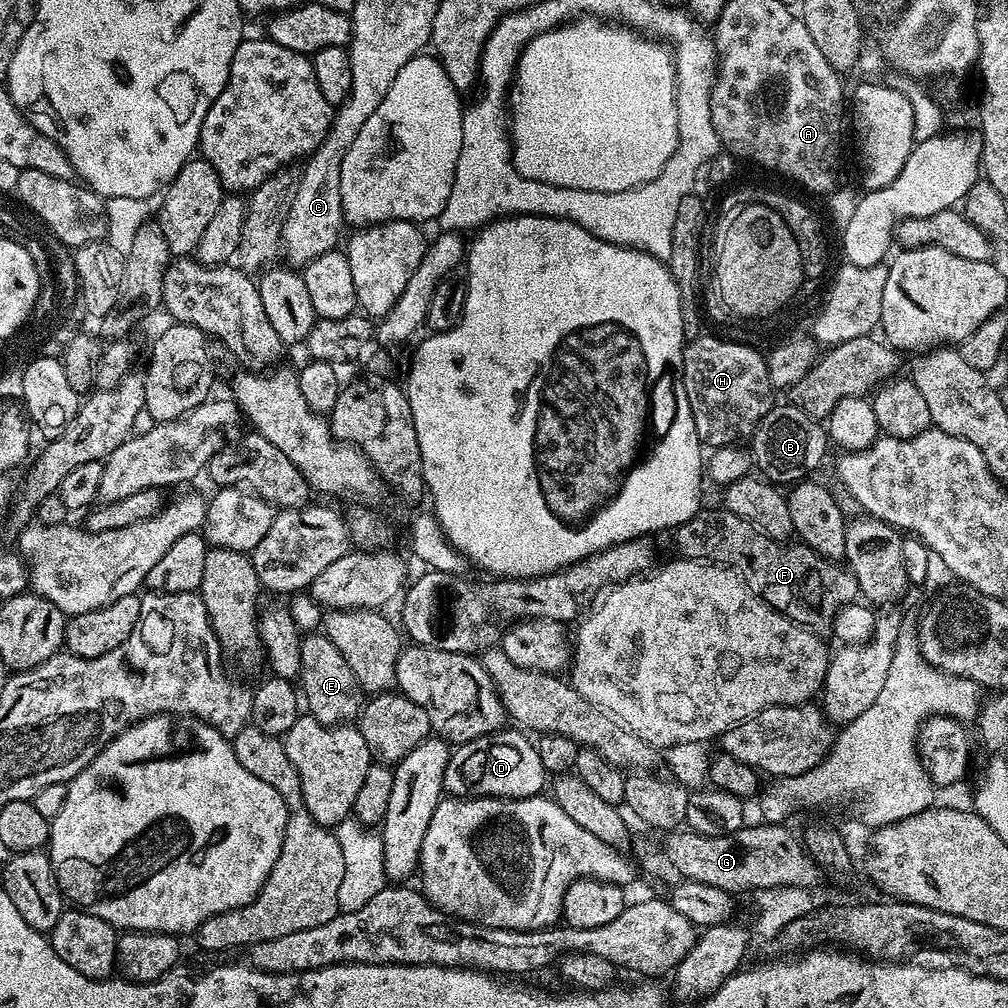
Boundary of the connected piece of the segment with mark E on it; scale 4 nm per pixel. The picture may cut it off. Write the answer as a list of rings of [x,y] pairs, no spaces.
[[[308,634],[300,641],[299,687],[307,711],[318,722],[333,726],[344,726],[359,717],[362,707],[362,691],[342,650],[325,634]]]

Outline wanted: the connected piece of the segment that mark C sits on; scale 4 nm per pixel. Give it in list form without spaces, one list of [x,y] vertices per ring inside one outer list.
[[[354,62],[354,72],[350,72],[350,94],[335,109],[332,125],[316,151],[307,157],[303,165],[304,173],[295,185],[292,193],[292,205],[290,214],[284,223],[282,230],[282,256],[293,269],[303,269],[314,258],[333,251],[337,247],[336,239],[340,236],[340,224],[345,223],[344,211],[342,210],[342,158],[346,150],[358,138],[358,130],[366,122],[374,110],[382,103],[382,98],[390,90],[394,78],[398,78],[398,69],[394,72],[390,68],[376,68],[376,72],[362,70],[364,62]]]

